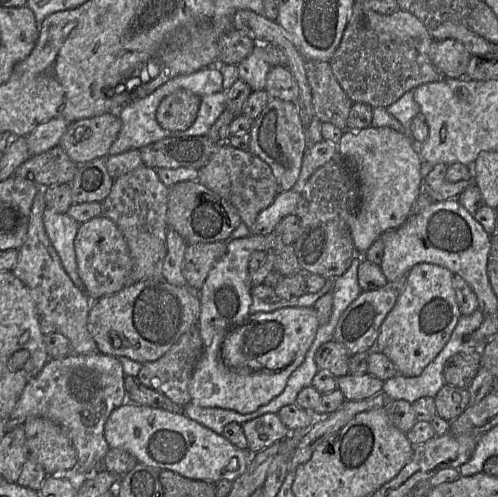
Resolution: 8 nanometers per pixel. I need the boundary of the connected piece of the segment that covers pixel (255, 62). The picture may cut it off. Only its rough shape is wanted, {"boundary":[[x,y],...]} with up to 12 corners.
{"boundary":[[262,43],[237,66],[252,91],[266,88],[271,69]]}

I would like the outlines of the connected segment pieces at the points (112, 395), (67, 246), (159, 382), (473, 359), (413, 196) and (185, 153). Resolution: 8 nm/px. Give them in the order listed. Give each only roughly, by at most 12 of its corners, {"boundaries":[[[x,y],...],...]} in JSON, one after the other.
{"boundaries":[[[100,351],[49,359],[5,433],[33,417],[66,430],[77,481],[101,470],[104,428],[127,401],[123,366]],[[45,209],[47,236],[74,285],[84,292],[74,250],[79,223]],[[194,325],[162,357],[142,363],[146,387],[181,406],[203,351]],[[480,351],[451,356],[446,384],[468,388],[482,367]],[[344,131],[360,207],[350,226],[365,256],[403,225],[422,192],[408,133]],[[166,138],[141,149],[155,170],[201,169],[221,144]]]}

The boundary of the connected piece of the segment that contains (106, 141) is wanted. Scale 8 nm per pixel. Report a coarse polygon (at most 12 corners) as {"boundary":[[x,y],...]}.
{"boundary":[[118,113],[70,123],[59,146],[76,164],[106,158]]}

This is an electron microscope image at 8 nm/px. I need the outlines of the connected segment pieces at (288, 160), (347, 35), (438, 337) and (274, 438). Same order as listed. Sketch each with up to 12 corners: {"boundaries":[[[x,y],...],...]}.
{"boundaries":[[[271,97],[249,131],[248,152],[291,190],[309,148],[293,102]],[[355,2],[329,63],[353,103],[387,108],[442,78],[424,24]],[[450,270],[407,273],[375,345],[419,376],[461,315]],[[276,413],[242,424],[248,451],[257,453],[290,433]]]}

